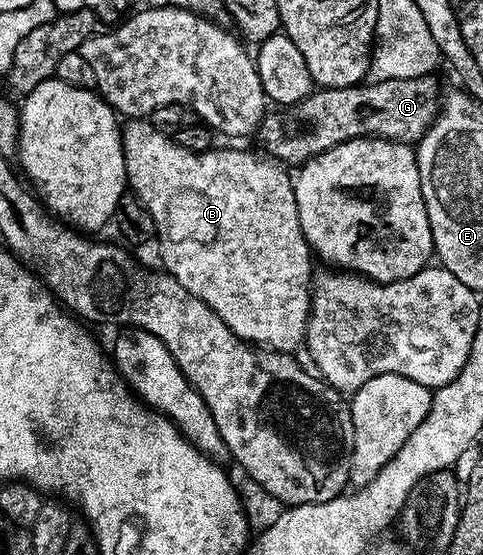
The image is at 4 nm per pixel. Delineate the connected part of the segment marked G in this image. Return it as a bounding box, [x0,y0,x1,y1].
[257,75,440,165]

